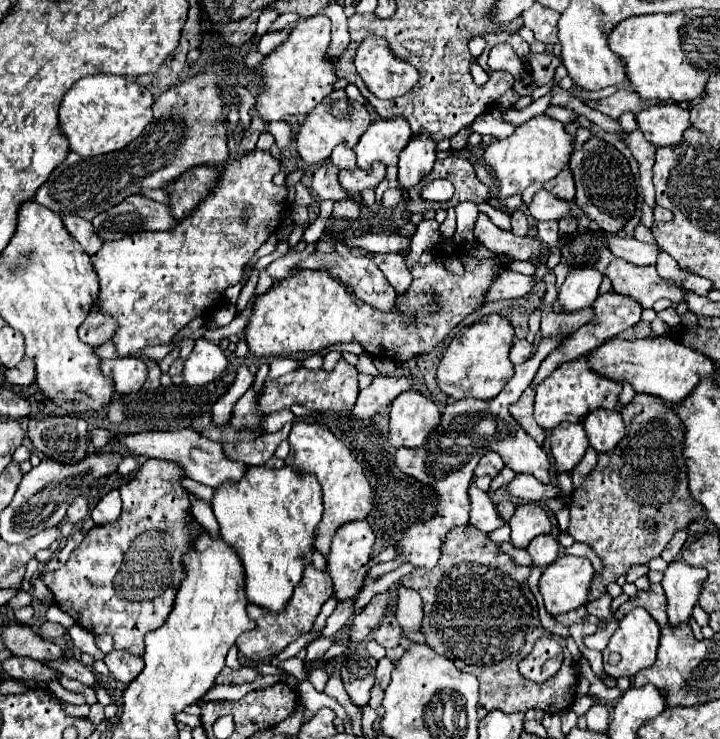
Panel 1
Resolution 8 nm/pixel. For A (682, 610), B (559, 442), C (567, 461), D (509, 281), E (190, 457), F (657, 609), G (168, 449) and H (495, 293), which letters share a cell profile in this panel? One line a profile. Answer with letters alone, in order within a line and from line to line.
A
B C
D H
E G
F

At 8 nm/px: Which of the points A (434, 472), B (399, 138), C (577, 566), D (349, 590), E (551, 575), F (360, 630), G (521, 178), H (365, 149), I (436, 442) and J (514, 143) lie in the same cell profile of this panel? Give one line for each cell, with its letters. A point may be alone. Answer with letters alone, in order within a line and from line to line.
A I
B H
C E
D
F
G J

